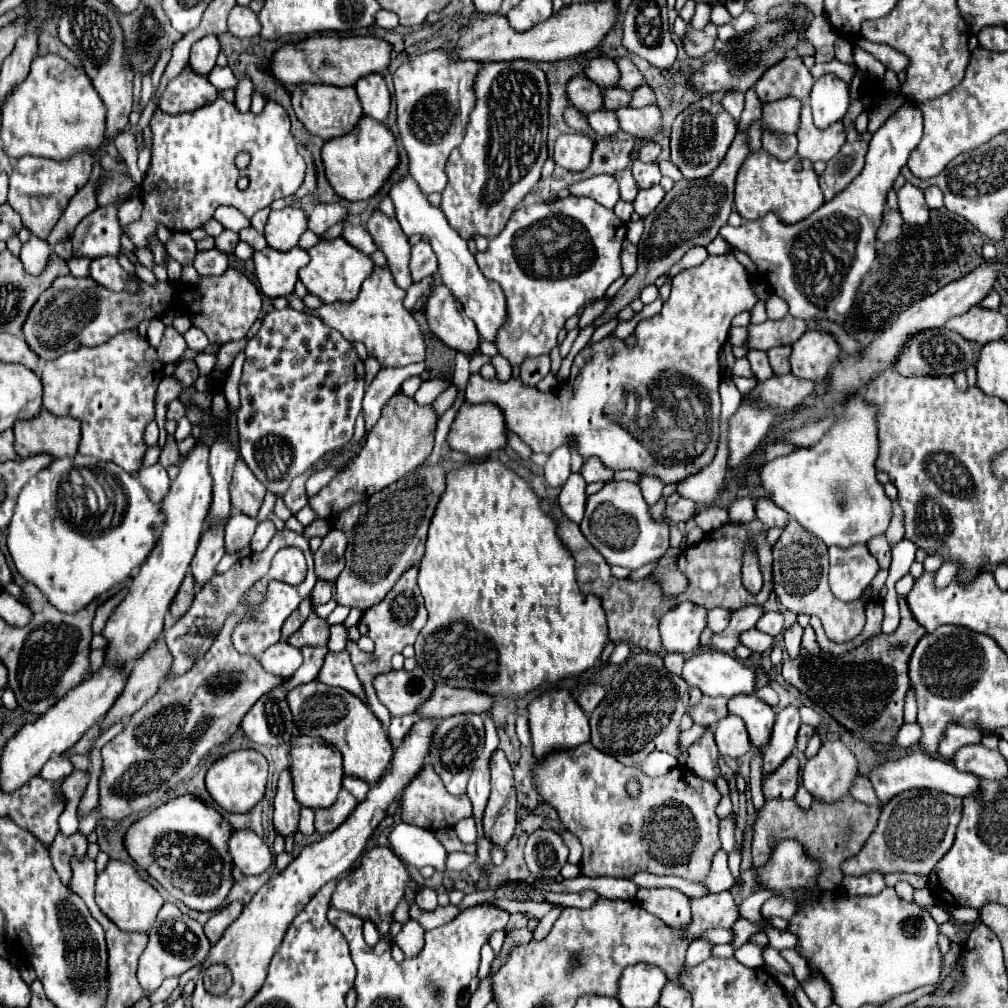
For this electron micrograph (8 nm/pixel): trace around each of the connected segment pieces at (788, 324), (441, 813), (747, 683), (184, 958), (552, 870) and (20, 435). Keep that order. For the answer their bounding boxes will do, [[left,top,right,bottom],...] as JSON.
[[747,317,807,351],[401,763,471,829],[681,651,757,699],[137,903,209,991],[525,829,569,877],[15,409,81,457]]

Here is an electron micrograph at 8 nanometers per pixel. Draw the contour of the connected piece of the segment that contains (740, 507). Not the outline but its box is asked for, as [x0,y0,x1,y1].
[727,497,755,523]

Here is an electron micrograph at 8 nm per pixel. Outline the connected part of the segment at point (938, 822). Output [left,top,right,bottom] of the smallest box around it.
[841,789,961,875]

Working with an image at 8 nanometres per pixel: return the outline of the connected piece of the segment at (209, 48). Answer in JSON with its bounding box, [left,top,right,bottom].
[189,35,219,75]

